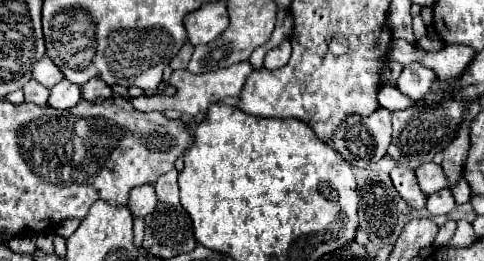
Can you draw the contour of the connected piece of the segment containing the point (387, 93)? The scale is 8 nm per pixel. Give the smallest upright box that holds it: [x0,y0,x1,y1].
[378,85,414,111]

